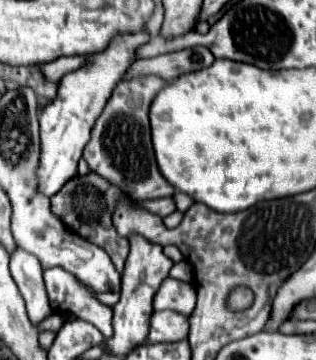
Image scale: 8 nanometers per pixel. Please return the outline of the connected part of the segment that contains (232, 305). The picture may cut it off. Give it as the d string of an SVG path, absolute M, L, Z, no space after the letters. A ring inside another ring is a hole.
M243 285L237 287L233 293L229 293L229 309L233 311L247 309L251 303L253 303L253 291L245 289Z

